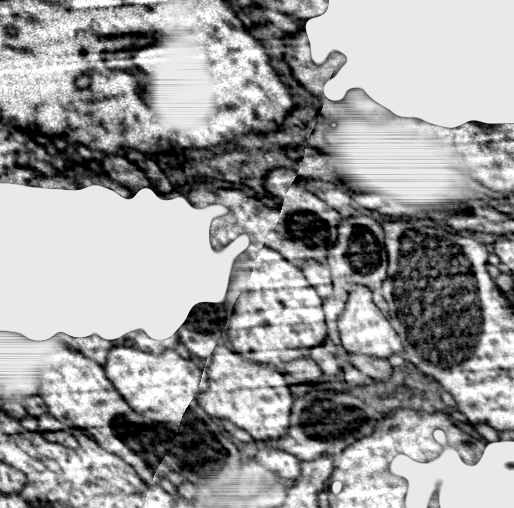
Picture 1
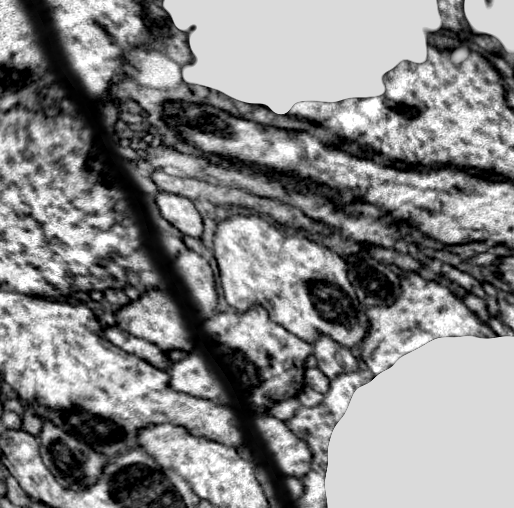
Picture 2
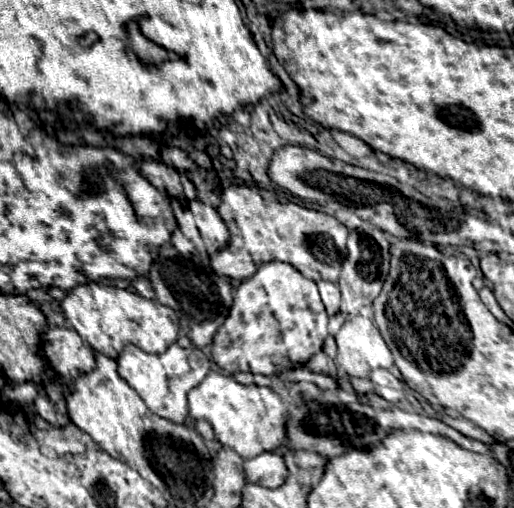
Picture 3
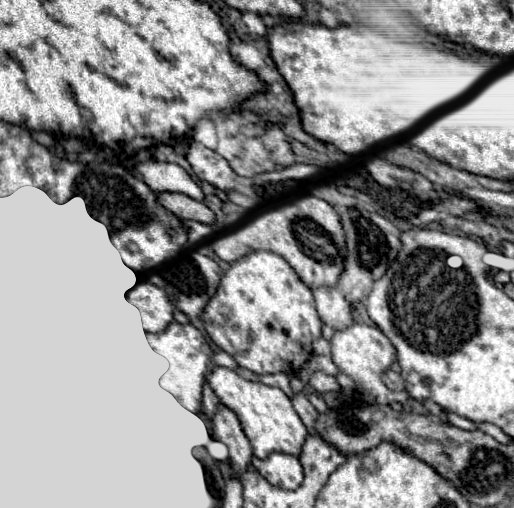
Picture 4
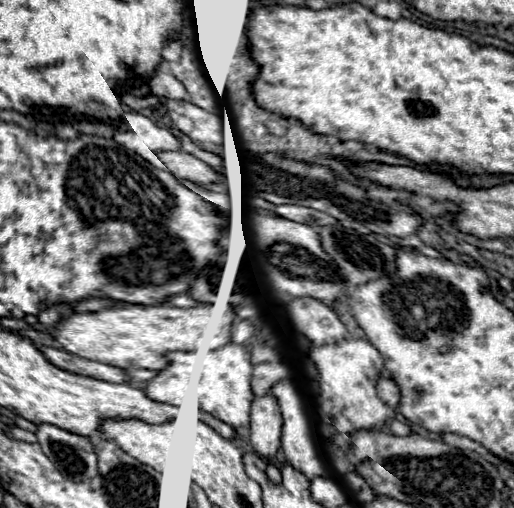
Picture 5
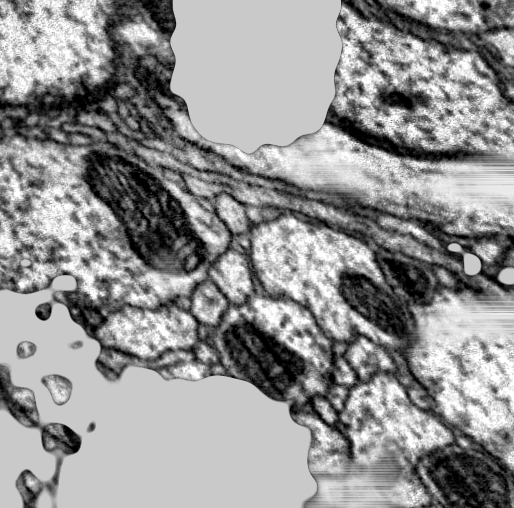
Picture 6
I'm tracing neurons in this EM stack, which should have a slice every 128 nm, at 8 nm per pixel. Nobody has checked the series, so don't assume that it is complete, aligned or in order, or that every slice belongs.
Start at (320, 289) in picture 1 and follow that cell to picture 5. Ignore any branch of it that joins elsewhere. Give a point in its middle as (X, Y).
(312, 316)

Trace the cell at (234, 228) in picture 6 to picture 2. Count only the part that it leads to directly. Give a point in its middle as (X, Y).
(177, 209)

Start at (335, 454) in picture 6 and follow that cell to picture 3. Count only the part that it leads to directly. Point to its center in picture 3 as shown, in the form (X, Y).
(246, 417)

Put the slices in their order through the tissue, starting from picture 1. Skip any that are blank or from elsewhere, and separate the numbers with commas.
1, 3, 4, 5, 2, 6

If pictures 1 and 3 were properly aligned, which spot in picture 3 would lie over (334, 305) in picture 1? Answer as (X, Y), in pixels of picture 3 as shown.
(333, 312)

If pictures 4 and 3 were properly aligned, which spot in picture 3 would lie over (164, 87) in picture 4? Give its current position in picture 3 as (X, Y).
(168, 64)

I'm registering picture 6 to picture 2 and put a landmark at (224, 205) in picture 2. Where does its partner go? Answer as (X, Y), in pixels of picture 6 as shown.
(252, 197)

